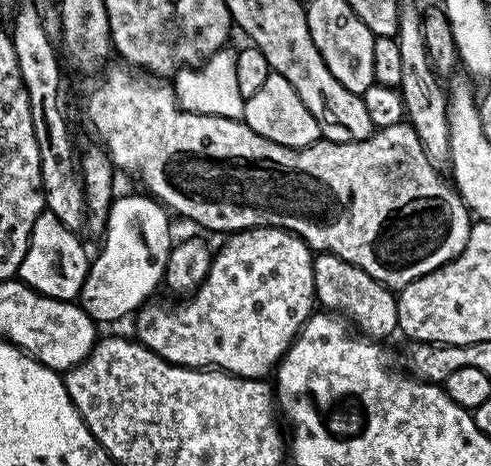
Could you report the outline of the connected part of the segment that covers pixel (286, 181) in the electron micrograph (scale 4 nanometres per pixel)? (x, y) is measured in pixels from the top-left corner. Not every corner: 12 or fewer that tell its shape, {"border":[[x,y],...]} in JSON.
{"border":[[107,67],[119,173],[221,234],[283,228],[400,290],[472,213],[409,122],[289,148]]}

